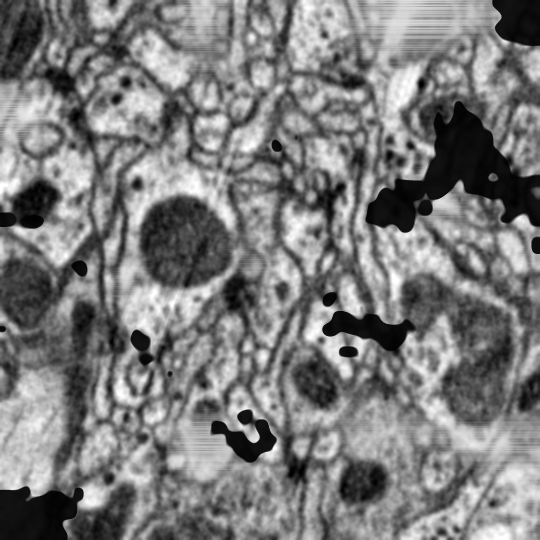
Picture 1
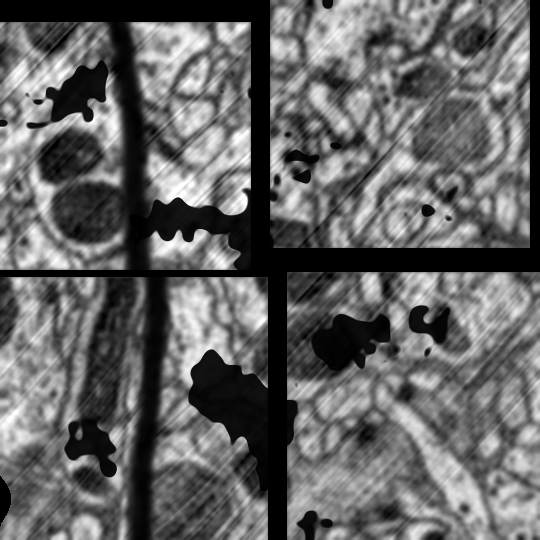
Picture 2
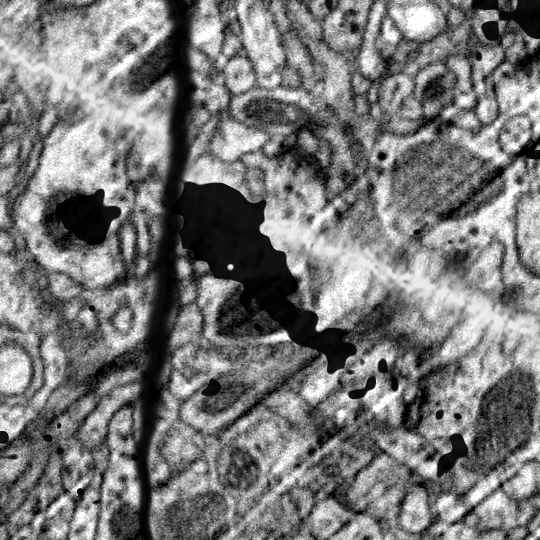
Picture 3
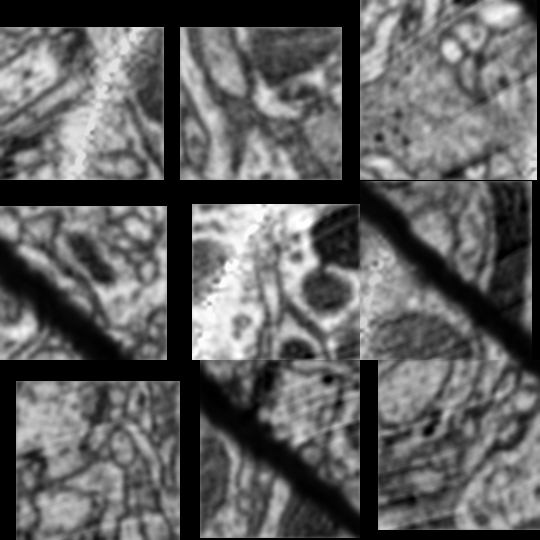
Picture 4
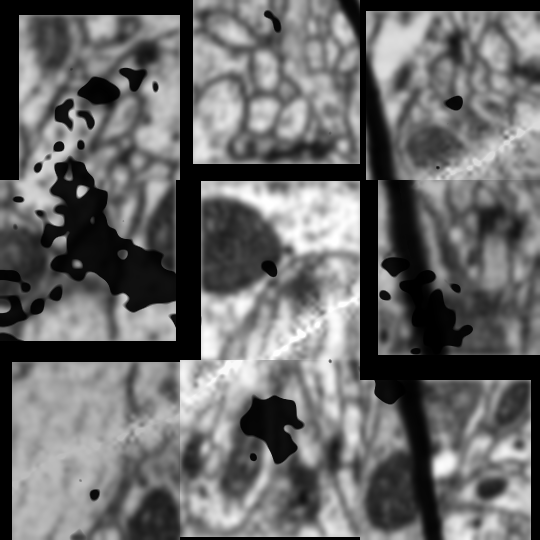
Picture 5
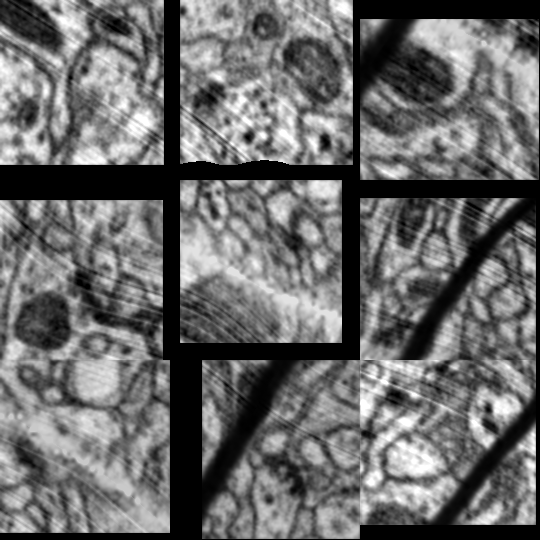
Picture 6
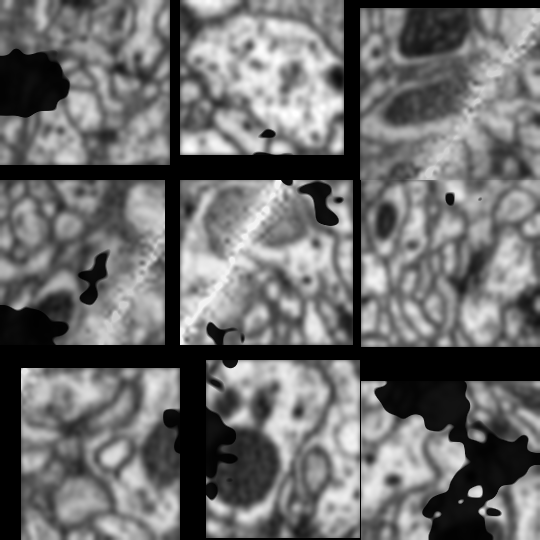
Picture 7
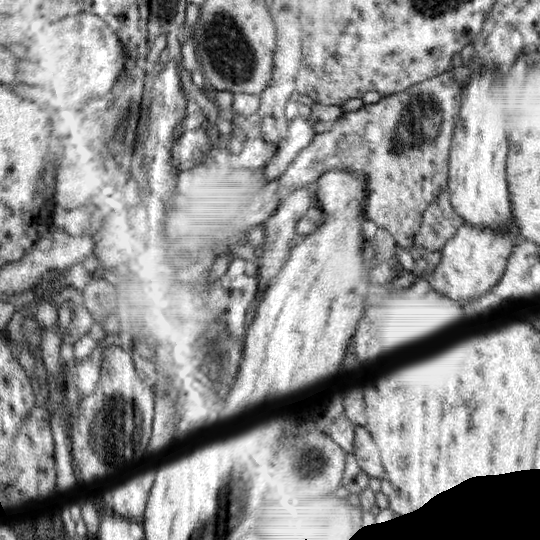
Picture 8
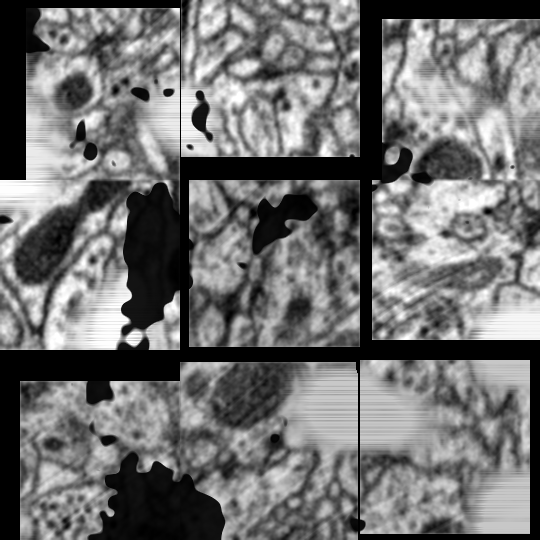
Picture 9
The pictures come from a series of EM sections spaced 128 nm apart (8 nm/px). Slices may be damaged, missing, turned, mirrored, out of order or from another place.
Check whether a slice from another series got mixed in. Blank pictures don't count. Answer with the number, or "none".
8

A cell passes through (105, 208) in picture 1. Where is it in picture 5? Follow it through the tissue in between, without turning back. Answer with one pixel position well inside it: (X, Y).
(156, 176)

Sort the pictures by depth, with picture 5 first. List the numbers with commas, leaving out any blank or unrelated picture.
5, 1, 4, 2, 7, 3, 6, 9

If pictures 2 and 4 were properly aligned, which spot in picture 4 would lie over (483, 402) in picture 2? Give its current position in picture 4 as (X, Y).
(299, 77)

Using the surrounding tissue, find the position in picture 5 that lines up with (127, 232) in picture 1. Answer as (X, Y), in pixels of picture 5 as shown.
(136, 220)

